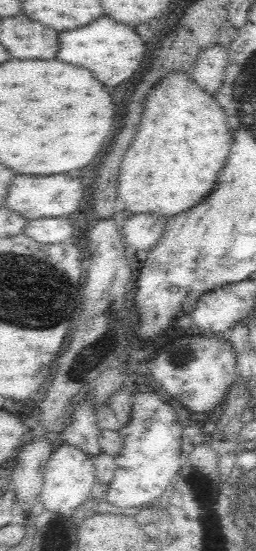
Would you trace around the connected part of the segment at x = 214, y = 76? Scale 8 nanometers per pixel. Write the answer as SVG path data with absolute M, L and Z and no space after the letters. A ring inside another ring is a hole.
M220 42L198 53L196 63L191 68L191 78L198 86L216 97L225 78L225 69L228 65L226 47Z

